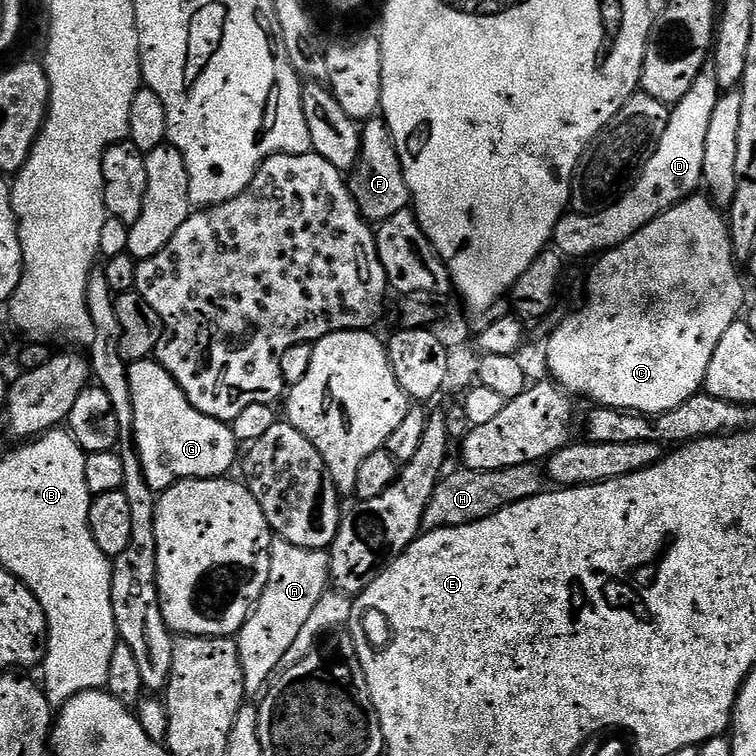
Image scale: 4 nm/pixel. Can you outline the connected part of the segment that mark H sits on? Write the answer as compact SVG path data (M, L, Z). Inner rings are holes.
M536 464L510 466L493 472L475 472L461 467L454 474L444 476L437 484L424 515L424 532L433 532L439 528L453 528L463 524L473 524L493 516L498 510L514 502L534 498L545 491L546 476L539 472ZM545 480L545 484L544 484Z

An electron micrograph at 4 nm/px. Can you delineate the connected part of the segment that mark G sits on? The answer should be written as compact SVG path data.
M155 359L134 360L128 365L130 398L134 410L132 438L146 474L156 493L166 491L180 480L214 480L229 475L236 460L238 442L223 420L202 414L182 394L178 382Z

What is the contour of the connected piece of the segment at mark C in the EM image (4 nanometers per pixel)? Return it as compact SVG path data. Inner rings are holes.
M693 194L650 221L645 228L635 232L629 240L625 240L619 248L603 253L596 262L596 269L588 280L588 301L585 302L584 309L566 317L553 330L552 337L548 340L548 368L553 376L551 379L573 397L585 396L586 399L593 400L593 405L601 408L619 408L622 412L637 414L659 414L682 406L682 402L686 402L704 388L710 358L718 342L722 342L722 334L726 334L726 330L730 330L730 326L737 323L739 316L736 315L739 312L741 315L745 311L746 284L740 281L740 276L736 273L738 261L732 250L732 237L728 235L725 213L717 208L707 195Z

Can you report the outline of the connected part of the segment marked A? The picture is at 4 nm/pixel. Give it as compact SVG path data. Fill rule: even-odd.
M279 538L273 539L270 577L259 602L236 636L243 668L244 690L249 697L256 695L270 676L273 677L284 653L298 638L298 633L327 591L330 579L327 551L310 551Z

